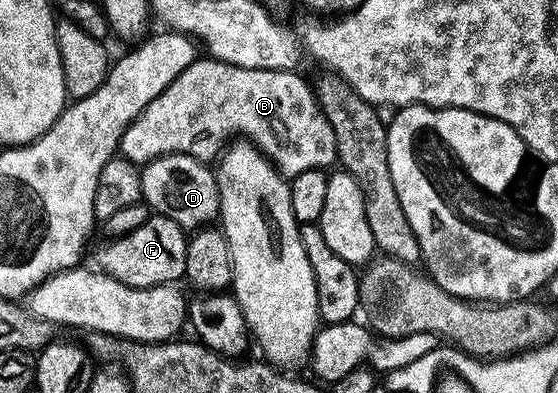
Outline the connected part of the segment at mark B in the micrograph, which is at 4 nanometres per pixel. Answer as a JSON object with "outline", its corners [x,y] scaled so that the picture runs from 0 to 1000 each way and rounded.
{"outline":[[[376,142],[358,145],[339,163],[339,173],[332,173],[332,183],[324,183],[324,193],[317,193],[317,204],[310,204],[310,214],[303,214],[289,244],[281,244],[281,254],[274,254],[240,300],[220,338],[213,382],[219,399],[244,417],[262,417],[297,392],[337,392],[376,415],[394,399],[401,374],[423,346],[434,346],[461,372],[516,458],[539,438],[599,425],[604,412],[604,356],[582,285],[565,252],[556,206],[548,209],[527,176],[470,181],[462,173],[432,173]]]}

